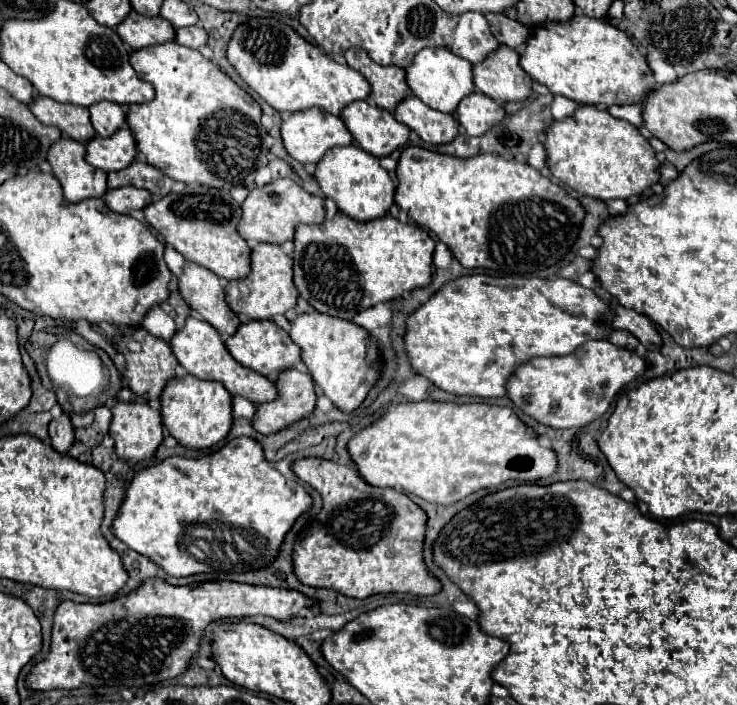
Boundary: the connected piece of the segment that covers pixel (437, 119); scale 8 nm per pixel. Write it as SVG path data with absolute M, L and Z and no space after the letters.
M415 95L405 97L397 107L395 107L395 119L415 131L425 143L441 145L449 143L457 135L457 119L451 113L441 113L435 111L427 105L421 103Z

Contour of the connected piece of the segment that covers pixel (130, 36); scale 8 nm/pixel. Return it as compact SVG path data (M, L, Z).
M131 11L123 23L117 25L119 37L131 47L131 49L143 49L159 43L173 41L173 25L167 23L163 17L147 17Z

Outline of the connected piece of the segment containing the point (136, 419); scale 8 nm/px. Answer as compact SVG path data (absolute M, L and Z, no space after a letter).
M117 401L113 407L111 407L111 413L113 413L113 419L111 419L111 425L109 425L109 435L113 437L115 441L115 451L121 459L151 459L157 451L157 447L161 445L163 441L163 421L161 421L161 413L157 409L151 409L149 405L145 403L123 403L123 401Z

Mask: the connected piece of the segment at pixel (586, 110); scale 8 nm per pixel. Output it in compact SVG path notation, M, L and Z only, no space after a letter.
M581 105L573 115L551 121L543 147L547 151L547 167L555 179L581 195L601 201L637 199L659 181L657 167L661 163L655 159L657 153L641 131L595 105Z

